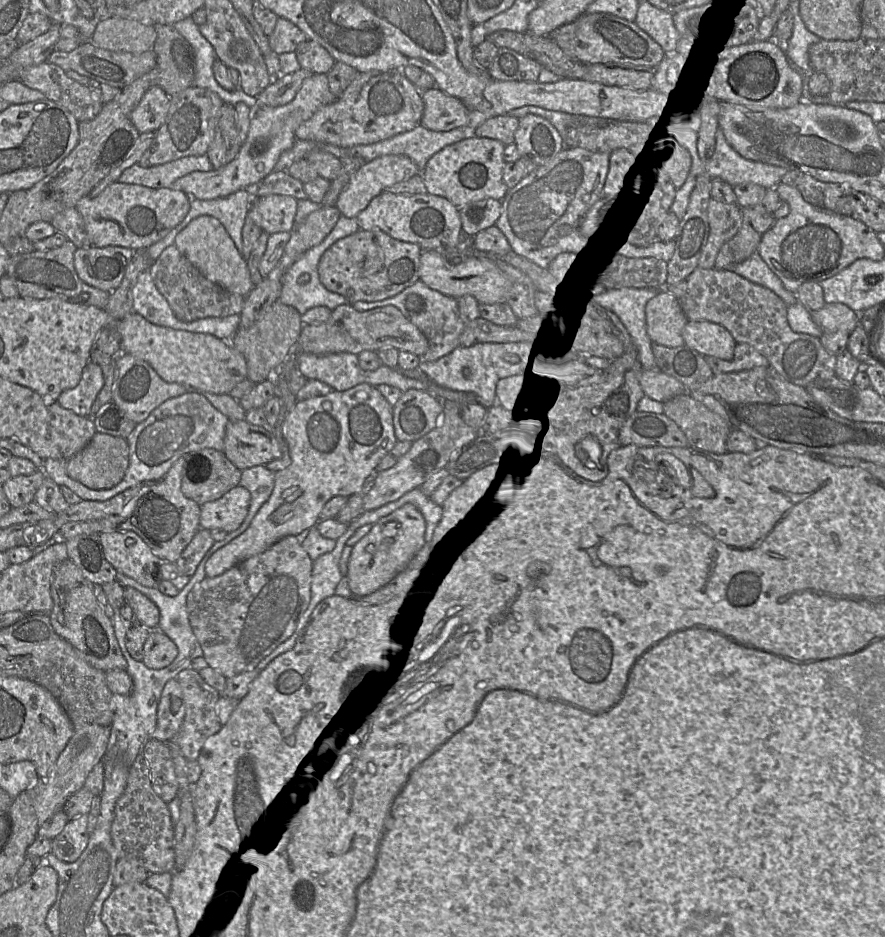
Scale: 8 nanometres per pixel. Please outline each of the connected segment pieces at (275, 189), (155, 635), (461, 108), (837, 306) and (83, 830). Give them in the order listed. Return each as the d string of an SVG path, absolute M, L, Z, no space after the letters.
M272 171L261 181L248 185L243 189L255 197L265 195L291 196L295 199L307 199L303 183L291 177L287 171Z
M161 630L149 633L143 646L142 662L150 669L163 669L177 657L178 648Z
M438 88L426 90L421 98L424 104L422 127L437 132L466 128L469 113L461 100Z
M842 303L827 304L811 312L813 321L823 332L851 333L859 322L859 314Z
M87 814L71 819L60 834L52 839L51 852L61 861L74 862L87 847L89 833Z

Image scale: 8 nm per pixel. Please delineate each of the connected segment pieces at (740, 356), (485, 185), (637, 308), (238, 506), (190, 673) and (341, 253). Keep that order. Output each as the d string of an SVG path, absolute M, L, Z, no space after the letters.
M746 343L736 344L734 356L731 360L706 357L706 362L714 374L740 372L757 367L771 368L768 359Z
M477 136L444 147L428 160L422 171L427 193L446 198L458 209L483 199L502 201L508 193L503 181L504 149L505 145L498 140Z
M663 288L627 289L616 294L606 293L603 299L593 300L599 308L614 313L620 319L637 348L640 367L645 370L657 369L652 350L653 343L651 342L646 329L645 307L647 302L661 291L663 291Z
M238 485L217 500L200 506L200 527L213 530L221 529L227 533L236 530L244 521L250 505L250 492Z
M192 668L181 671L176 679L181 686L185 702L185 717L181 729L177 734L177 743L183 756L188 761L195 761L198 759L207 739L222 728L222 724L216 713L216 704L221 694L208 685L199 675L198 671Z
M359 230L339 239L323 253L318 275L326 289L342 295L349 304L381 301L419 281L422 252L419 245L397 240L383 231Z

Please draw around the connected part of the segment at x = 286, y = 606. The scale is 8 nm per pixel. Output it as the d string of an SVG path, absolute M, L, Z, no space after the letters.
M289 535L280 539L265 551L239 562L223 574L216 577L206 576L201 582L196 584L187 595L187 612L193 633L202 648L203 658L207 661L208 665L225 678L231 678L240 673L252 671L257 668L262 659L292 636L296 631L300 617L308 608L311 600L312 569L313 561L299 543L296 535Z

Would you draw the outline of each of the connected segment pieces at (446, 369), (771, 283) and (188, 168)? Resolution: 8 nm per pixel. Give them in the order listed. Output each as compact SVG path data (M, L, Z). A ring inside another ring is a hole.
M480 343L471 347L457 347L448 355L436 361L421 361L418 368L436 384L454 391L474 393L479 398L479 404L487 409L496 404L496 385L502 379L512 379L529 374L538 363L539 344L528 343ZM505 356L514 360L508 362Z
M758 252L753 253L743 262L734 265L729 271L755 284L770 289L778 295L787 306L798 302L797 293L795 294L784 287L782 281L772 272Z
M207 155L187 156L148 168L138 163L122 172L118 182L137 184L153 189L171 188L179 178L193 171L211 171L213 165Z

